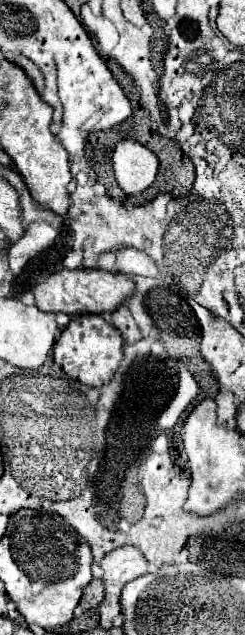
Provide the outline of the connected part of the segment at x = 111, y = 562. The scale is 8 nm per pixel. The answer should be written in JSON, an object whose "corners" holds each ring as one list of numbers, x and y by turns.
{"corners":[[122,546,122,548,108,552,102,558,100,568,104,570,102,582,106,588,106,594,120,594,124,584,128,584,130,580,148,572,146,570,148,560,142,556,142,552,138,548]]}

